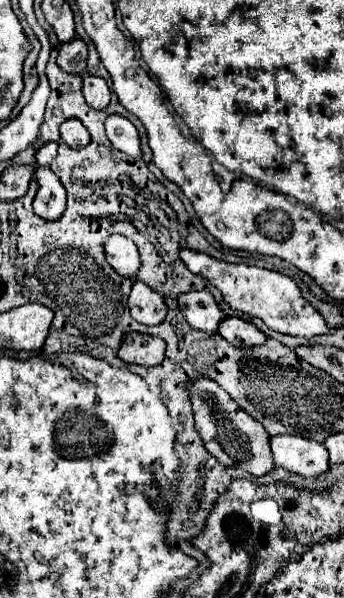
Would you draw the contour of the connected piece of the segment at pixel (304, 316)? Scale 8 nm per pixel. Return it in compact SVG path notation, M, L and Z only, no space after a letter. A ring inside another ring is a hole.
M182 247L178 255L180 255L180 261L188 267L188 271L204 277L216 289L220 289L224 295L224 301L234 311L242 311L252 317L260 317L270 329L286 333L286 335L314 337L314 335L328 333L328 327L326 327L326 321L322 319L322 315L302 297L300 287L290 277L276 273L276 271L260 269L260 267L218 261L202 251L186 249L186 247Z

